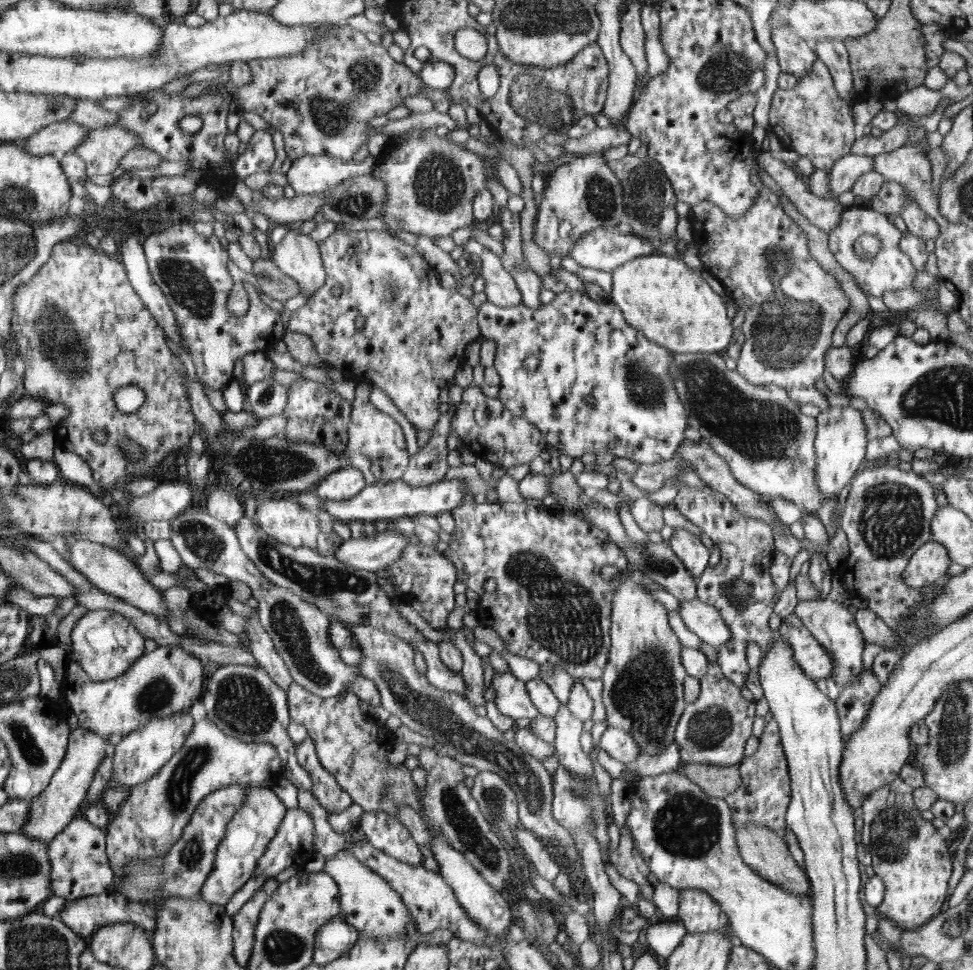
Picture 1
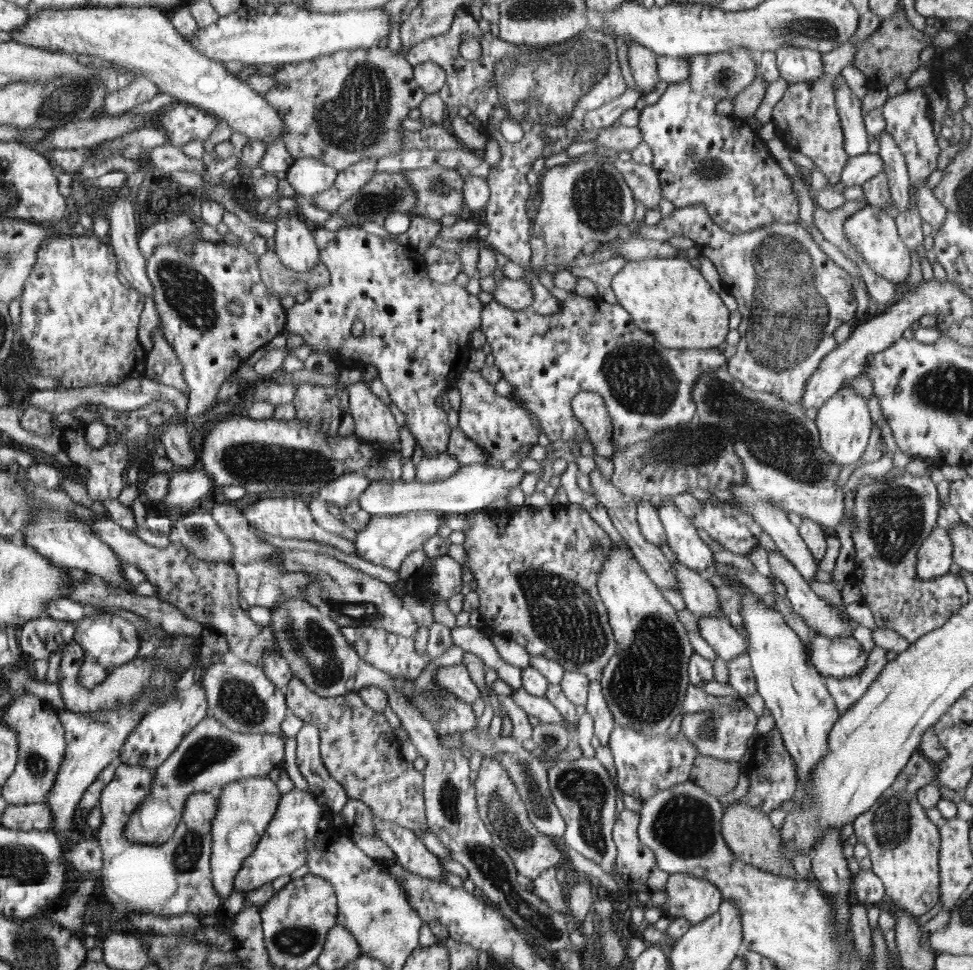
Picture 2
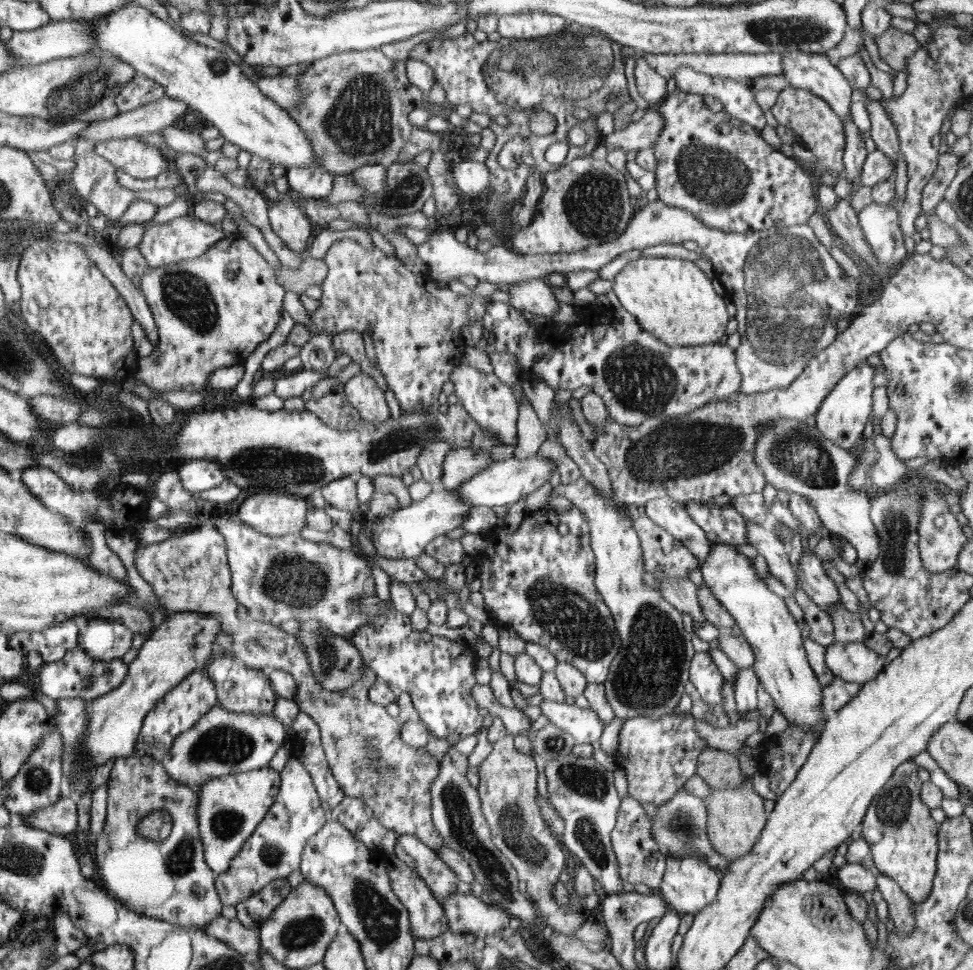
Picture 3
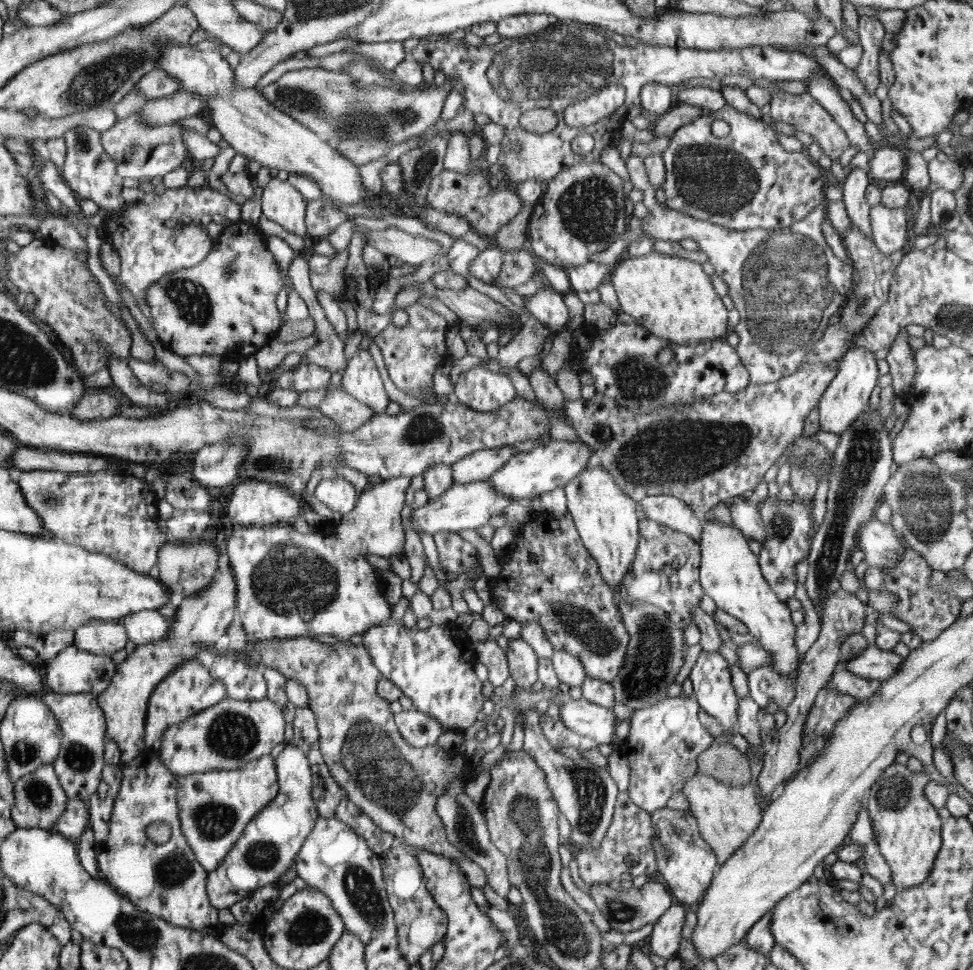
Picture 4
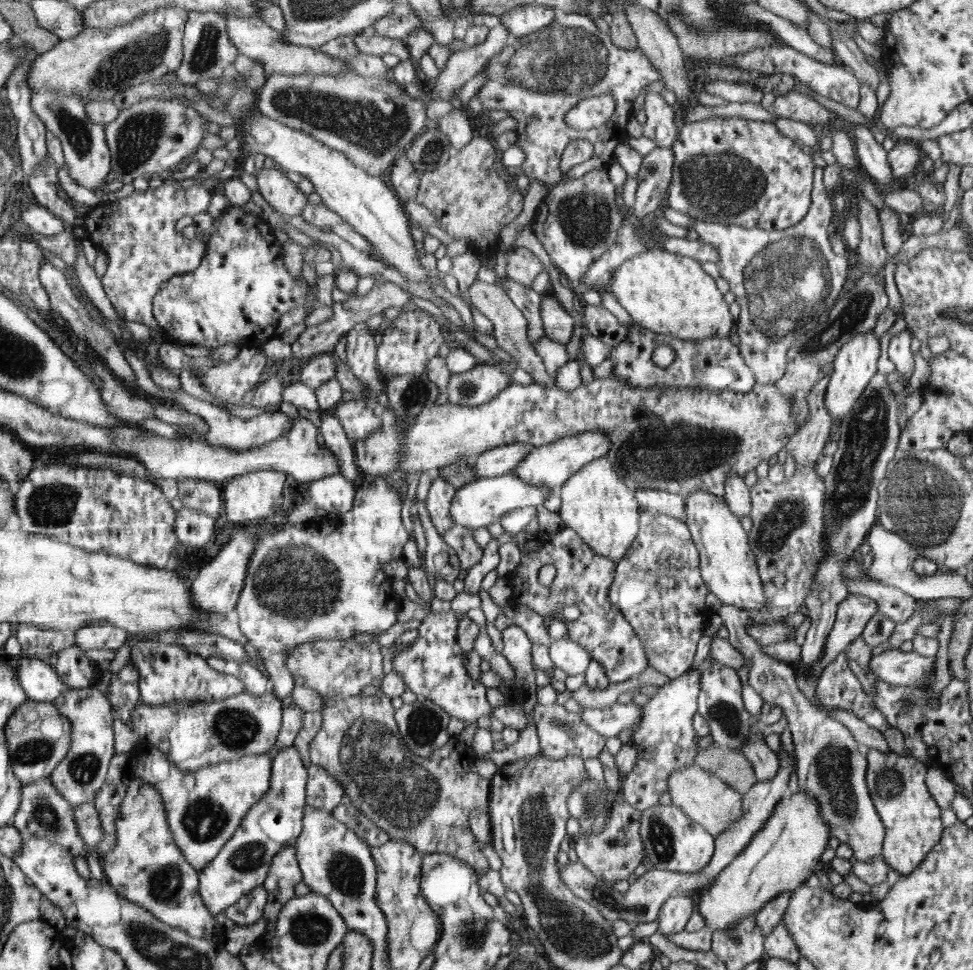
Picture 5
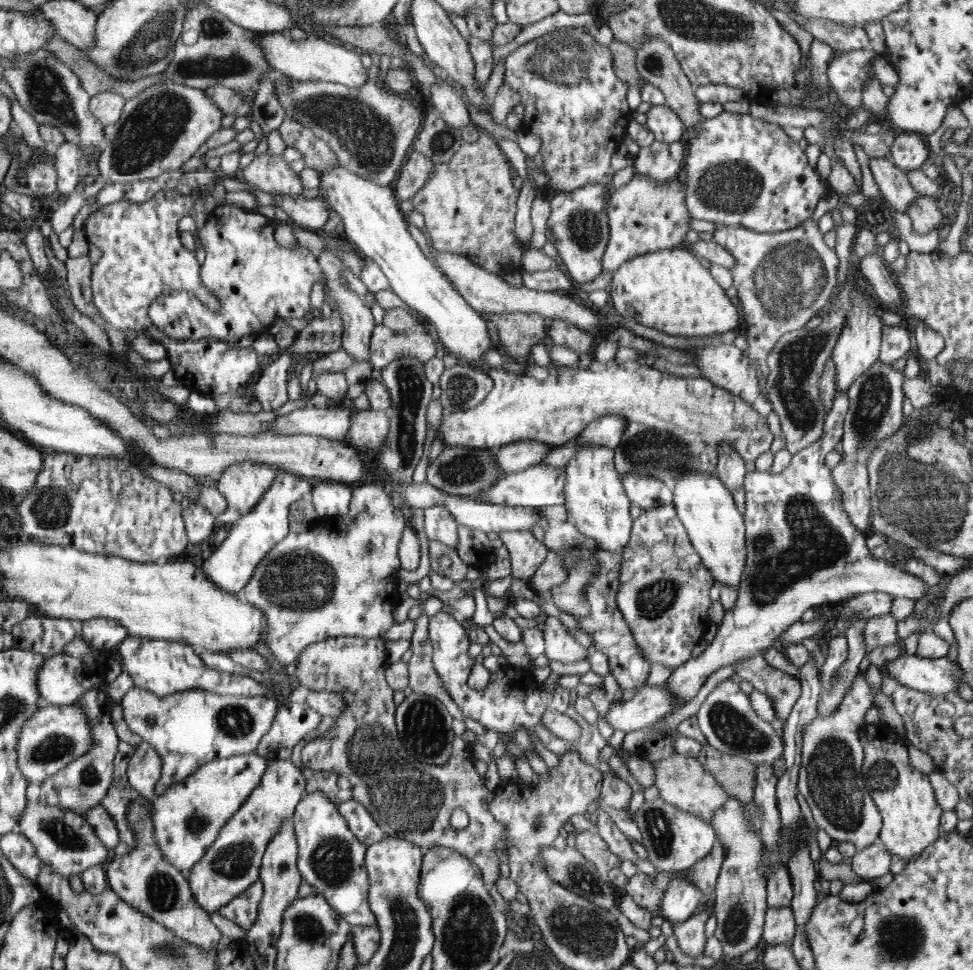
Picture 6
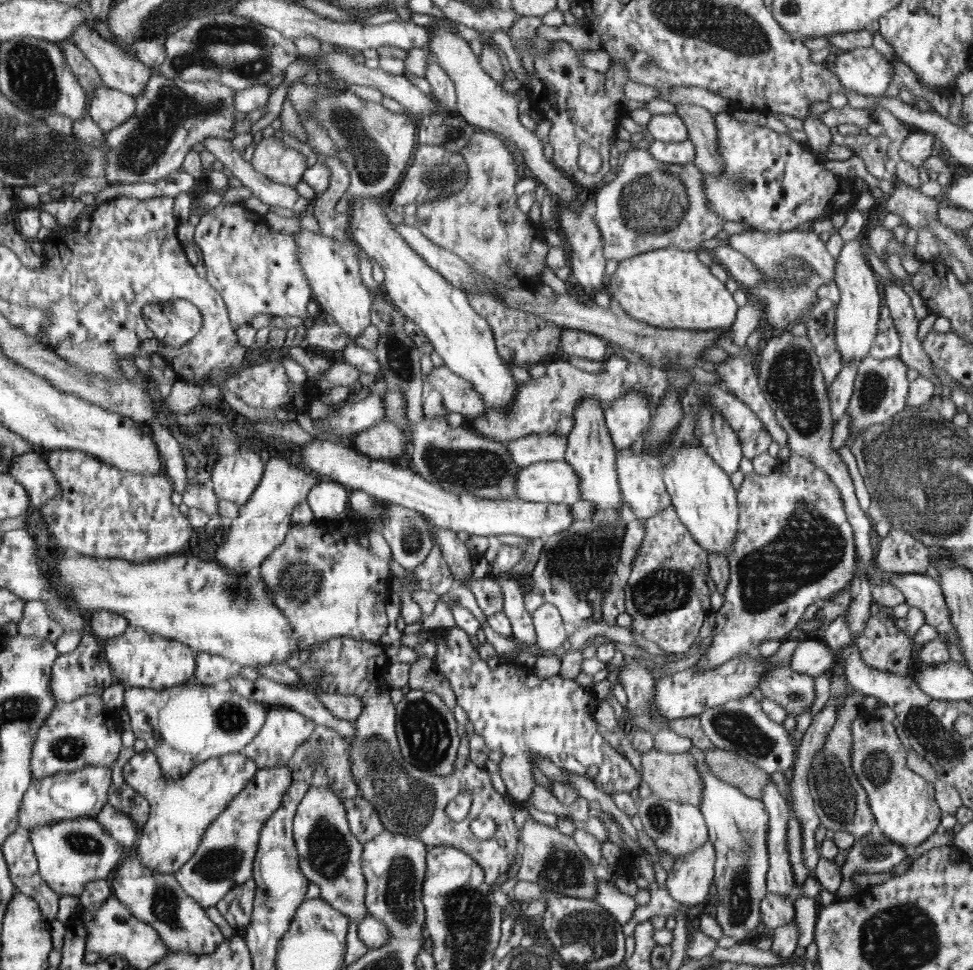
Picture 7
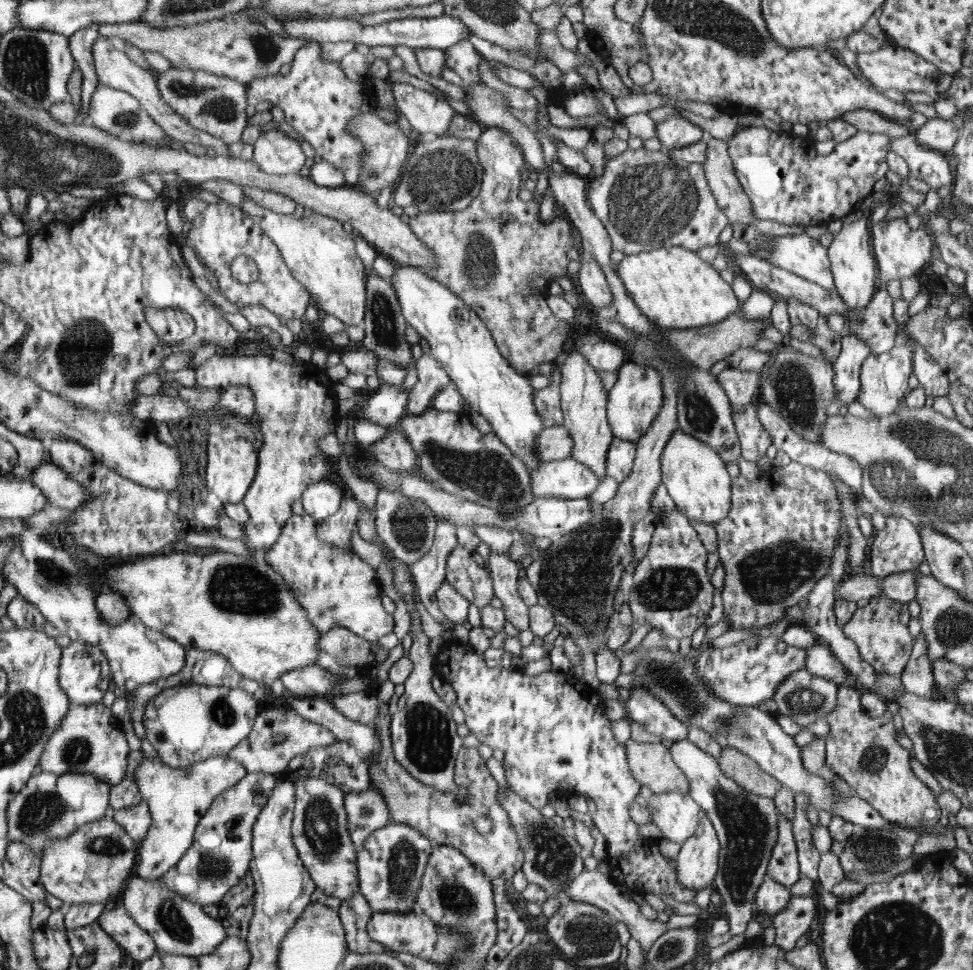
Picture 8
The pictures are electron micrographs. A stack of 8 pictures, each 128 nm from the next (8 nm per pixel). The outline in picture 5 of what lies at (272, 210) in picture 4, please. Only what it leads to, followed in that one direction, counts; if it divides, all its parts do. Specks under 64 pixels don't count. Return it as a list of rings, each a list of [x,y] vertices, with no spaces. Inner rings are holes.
[[[262,168],[257,172],[257,184],[264,200],[279,214],[302,216],[306,206],[306,193],[280,169]]]

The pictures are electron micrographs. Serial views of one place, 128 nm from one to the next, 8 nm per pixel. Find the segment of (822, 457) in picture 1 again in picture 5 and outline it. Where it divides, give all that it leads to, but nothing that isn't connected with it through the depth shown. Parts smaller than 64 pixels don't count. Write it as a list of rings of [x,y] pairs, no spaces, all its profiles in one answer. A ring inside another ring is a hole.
[[[874,330],[868,332],[860,332],[856,336],[852,336],[842,348],[840,348],[834,358],[834,370],[830,375],[830,382],[826,389],[824,397],[824,406],[830,412],[832,422],[841,424],[844,416],[852,410],[852,406],[856,404],[856,400],[862,396],[864,388],[868,386],[868,382],[872,380],[872,376],[876,374],[876,362],[880,356],[880,339],[874,336]]]

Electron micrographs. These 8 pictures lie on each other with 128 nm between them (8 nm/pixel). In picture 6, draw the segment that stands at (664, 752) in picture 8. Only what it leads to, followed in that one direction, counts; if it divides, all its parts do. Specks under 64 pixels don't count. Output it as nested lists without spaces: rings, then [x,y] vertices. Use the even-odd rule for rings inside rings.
[[[678,753],[662,758],[653,764],[656,774],[654,785],[659,790],[659,796],[668,804],[676,805],[686,812],[700,816],[702,820],[710,821],[730,798],[726,789],[718,782],[717,777],[710,773],[696,757],[682,756]]]

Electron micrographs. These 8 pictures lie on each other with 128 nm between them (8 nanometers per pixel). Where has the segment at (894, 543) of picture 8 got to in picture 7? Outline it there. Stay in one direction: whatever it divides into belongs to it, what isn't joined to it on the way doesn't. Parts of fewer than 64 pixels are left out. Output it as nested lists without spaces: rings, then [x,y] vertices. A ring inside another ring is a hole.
[[[902,528],[890,529],[887,537],[882,538],[880,549],[876,554],[876,563],[883,572],[894,572],[896,574],[918,574],[925,575],[931,563],[930,549],[920,540],[916,540]]]

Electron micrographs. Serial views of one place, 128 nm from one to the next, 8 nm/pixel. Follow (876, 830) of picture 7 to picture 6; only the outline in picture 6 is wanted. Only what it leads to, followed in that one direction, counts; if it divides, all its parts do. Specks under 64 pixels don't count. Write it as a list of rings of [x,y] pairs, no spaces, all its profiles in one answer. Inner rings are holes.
[[[878,840],[864,850],[857,850],[852,857],[852,870],[866,881],[884,876],[890,872],[892,854]]]

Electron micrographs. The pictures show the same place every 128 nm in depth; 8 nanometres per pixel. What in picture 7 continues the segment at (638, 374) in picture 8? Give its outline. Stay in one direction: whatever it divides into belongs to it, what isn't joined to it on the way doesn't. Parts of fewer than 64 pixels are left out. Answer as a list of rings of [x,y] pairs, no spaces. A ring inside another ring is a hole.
[[[630,390],[605,407],[605,424],[617,451],[632,448],[652,422],[650,398],[644,392]]]

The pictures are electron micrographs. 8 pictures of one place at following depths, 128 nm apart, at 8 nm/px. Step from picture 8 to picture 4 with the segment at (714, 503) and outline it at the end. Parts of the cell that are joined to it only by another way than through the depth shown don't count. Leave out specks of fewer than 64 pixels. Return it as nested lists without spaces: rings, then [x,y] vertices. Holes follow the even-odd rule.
[[[702,520],[704,530],[701,540],[701,588],[716,603],[718,609],[730,613],[746,624],[750,634],[756,638],[770,656],[770,666],[780,676],[786,676],[796,685],[800,657],[794,645],[794,634],[797,626],[790,617],[790,609],[782,603],[780,597],[773,592],[772,586],[761,573],[760,557],[748,546],[744,533],[736,526],[725,526],[717,521]]]

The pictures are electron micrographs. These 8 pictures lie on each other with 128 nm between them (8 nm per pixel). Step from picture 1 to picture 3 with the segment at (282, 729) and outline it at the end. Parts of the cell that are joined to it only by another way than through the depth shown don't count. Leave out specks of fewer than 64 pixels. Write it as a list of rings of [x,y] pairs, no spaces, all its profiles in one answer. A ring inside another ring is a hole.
[[[236,656],[216,657],[208,665],[207,672],[216,684],[218,704],[229,712],[237,714],[267,715],[272,717],[276,711],[277,696],[272,681],[266,671],[245,665]]]

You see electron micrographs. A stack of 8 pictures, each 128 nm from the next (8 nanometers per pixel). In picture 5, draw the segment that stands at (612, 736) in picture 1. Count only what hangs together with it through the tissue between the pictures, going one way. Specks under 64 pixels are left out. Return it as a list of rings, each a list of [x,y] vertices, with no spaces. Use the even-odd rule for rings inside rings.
[[[691,670],[678,678],[658,688],[658,693],[644,705],[641,711],[641,722],[631,736],[634,748],[637,750],[636,766],[627,774],[622,795],[632,807],[638,810],[646,810],[650,806],[656,806],[660,802],[660,796],[668,792],[668,778],[674,770],[680,770],[684,766],[695,764],[698,752],[698,735],[694,731],[693,717],[698,714],[698,699],[701,692],[700,670]]]

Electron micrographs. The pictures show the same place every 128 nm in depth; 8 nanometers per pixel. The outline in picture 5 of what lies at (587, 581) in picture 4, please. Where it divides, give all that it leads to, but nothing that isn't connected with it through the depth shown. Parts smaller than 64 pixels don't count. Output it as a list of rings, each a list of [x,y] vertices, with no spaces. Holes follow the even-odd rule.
[[[562,527],[562,531],[556,533],[539,530],[536,542],[540,549],[524,553],[518,567],[506,576],[508,585],[512,588],[511,604],[514,610],[516,605],[522,604],[532,608],[543,618],[560,619],[566,623],[568,633],[564,637],[582,646],[590,654],[590,660],[600,662],[611,683],[636,678],[647,668],[648,658],[636,629],[626,620],[621,609],[609,599],[609,592],[616,578],[615,561],[594,552],[570,527]],[[547,564],[556,568],[556,577],[550,586],[540,584],[539,580],[540,569]],[[572,604],[580,609],[580,616],[576,620],[568,620],[562,615],[561,608]]]

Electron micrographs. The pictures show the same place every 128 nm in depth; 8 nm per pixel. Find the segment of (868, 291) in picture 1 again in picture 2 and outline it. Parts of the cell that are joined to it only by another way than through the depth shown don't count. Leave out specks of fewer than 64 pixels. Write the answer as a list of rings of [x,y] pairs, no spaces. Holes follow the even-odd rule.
[[[868,204],[844,221],[844,233],[848,243],[855,248],[864,262],[876,274],[901,286],[910,276],[910,250],[902,243],[897,232],[895,214],[884,212],[880,205]]]

